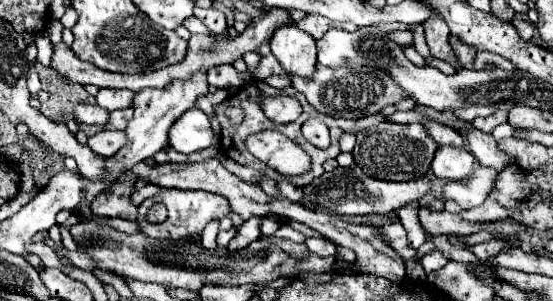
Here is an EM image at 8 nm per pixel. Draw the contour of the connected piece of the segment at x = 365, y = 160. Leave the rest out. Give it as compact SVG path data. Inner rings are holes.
M379 123L357 135L357 145L353 149L353 157L355 157L355 163L367 175L371 175L375 179L411 181L411 179L425 177L429 173L435 151L437 151L437 143L431 139L431 135L423 123L409 123L409 125ZM427 141L429 141L429 161L427 161Z

